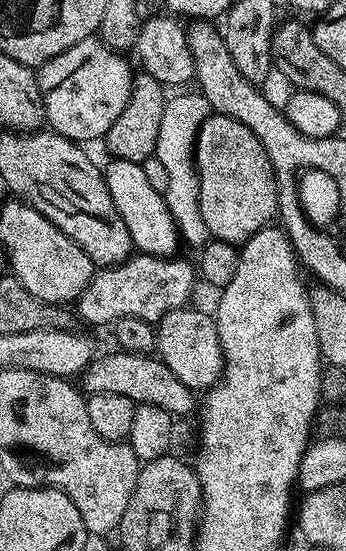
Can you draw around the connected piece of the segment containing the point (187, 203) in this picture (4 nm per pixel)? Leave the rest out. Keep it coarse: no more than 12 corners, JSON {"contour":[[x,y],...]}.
{"contour":[[198,90],[167,96],[154,159],[184,245],[212,239],[201,218],[195,143],[212,115]]}

